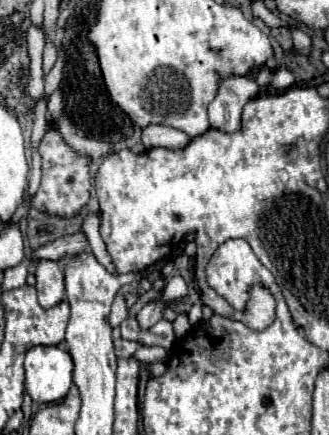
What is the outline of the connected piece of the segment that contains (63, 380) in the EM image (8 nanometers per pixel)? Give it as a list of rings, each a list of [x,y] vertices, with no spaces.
[[[37,345],[25,355],[25,391],[37,403],[65,397],[73,385],[73,361],[65,349]]]

